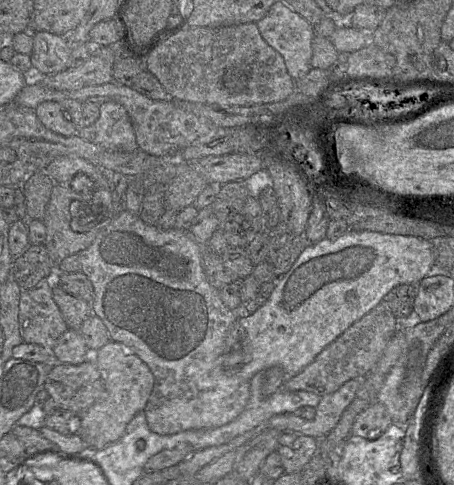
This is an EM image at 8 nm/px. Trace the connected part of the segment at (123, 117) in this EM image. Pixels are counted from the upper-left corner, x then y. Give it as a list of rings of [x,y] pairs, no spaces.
[[[105,102],[100,104],[99,110],[99,117],[94,124],[88,127],[79,125],[76,135],[107,150],[132,152],[139,149],[124,107],[115,102]]]

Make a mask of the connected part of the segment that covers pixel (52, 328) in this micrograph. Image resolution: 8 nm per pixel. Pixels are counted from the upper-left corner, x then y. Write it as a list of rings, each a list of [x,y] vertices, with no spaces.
[[[52,281],[21,291],[18,322],[23,342],[53,349],[68,327],[52,298]]]

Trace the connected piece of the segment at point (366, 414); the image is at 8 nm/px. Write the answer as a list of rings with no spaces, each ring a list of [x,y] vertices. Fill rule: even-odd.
[[[375,401],[355,419],[350,436],[368,440],[377,439],[392,424],[386,407]]]

